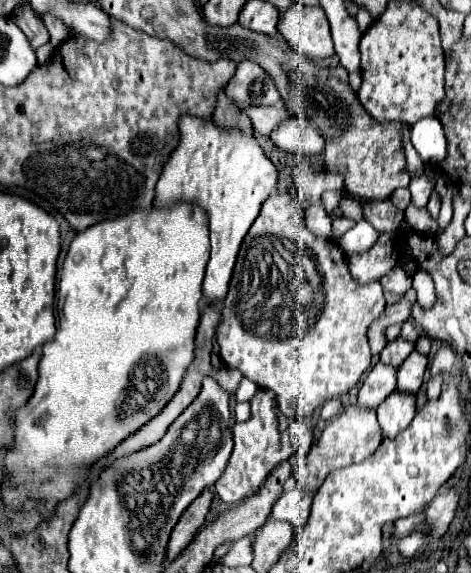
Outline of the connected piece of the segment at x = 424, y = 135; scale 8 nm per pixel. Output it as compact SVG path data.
M425 117L411 127L411 143L421 159L441 165L447 159L447 137L437 117Z

